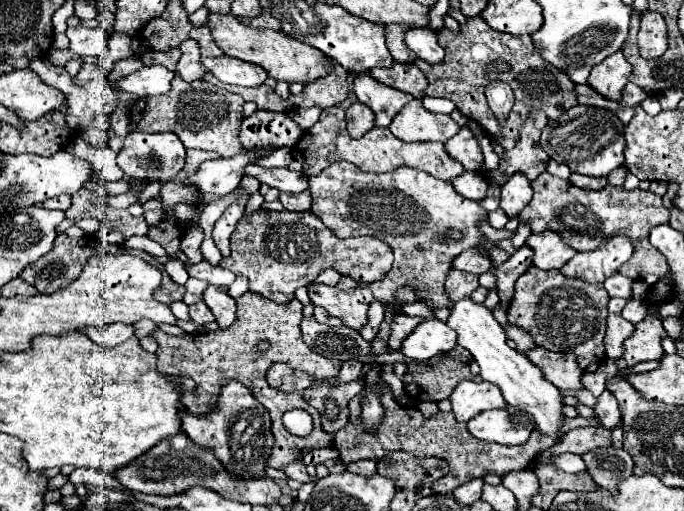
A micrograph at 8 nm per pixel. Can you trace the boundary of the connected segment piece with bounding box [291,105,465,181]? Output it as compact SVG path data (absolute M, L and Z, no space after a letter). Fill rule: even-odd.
M339 105L325 109L319 121L309 131L303 133L303 137L291 149L291 153L297 161L301 161L305 175L317 175L339 159L351 161L361 171L369 173L387 173L387 171L397 171L399 167L411 167L425 171L441 181L453 181L465 173L465 167L457 163L457 159L451 159L447 155L443 143L405 143L393 137L389 129L379 129L379 127L373 127L361 139L351 139L345 129L345 111Z

